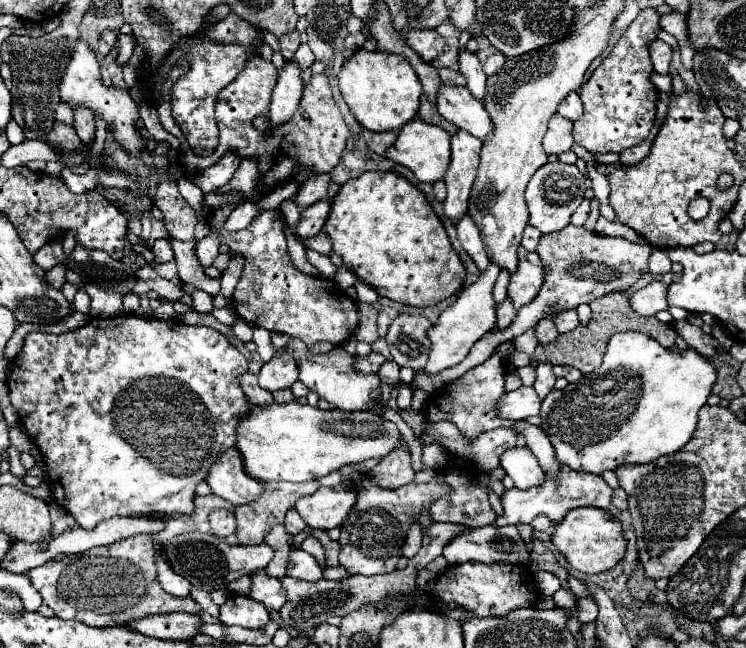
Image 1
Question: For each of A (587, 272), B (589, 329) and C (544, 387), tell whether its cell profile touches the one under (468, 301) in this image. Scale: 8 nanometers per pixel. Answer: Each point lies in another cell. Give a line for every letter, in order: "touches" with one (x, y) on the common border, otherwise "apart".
A: touches (459, 361)
B: apart
C: apart

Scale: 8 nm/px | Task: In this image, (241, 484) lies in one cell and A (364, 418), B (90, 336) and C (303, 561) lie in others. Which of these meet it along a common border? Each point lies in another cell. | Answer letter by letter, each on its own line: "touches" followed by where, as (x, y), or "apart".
A: touches (247, 468)
B: touches (217, 461)
C: apart

